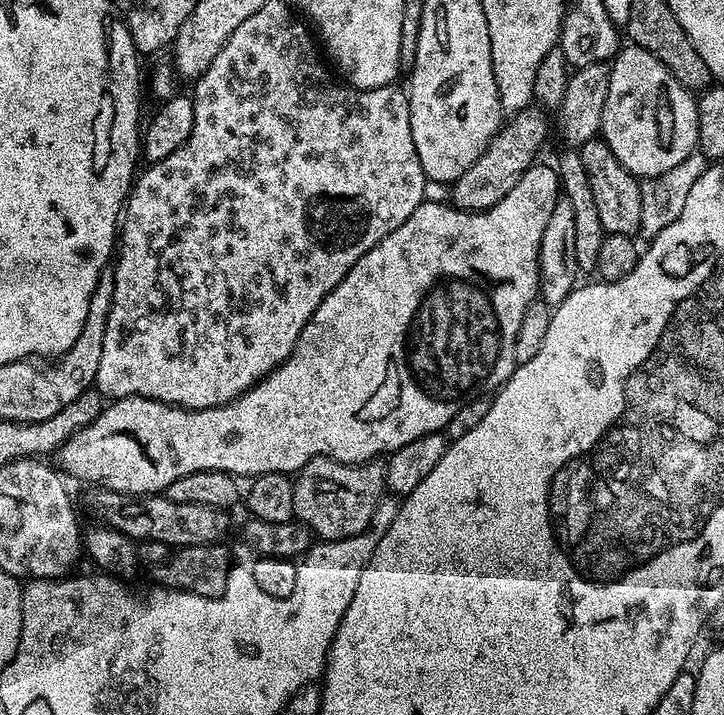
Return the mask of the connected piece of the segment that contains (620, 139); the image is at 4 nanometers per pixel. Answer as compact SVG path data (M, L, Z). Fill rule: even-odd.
M635 46L621 47L620 51L612 57L610 61L610 90L606 90L606 106L602 106L602 122L600 123L600 136L608 143L610 150L614 150L614 156L618 158L618 162L622 162L622 166L626 166L626 170L630 170L630 174L637 178L647 178L666 174L668 170L673 170L686 157L695 153L698 148L698 110L696 109L697 97L688 89L683 88L678 82L678 78L674 78L674 74L670 74L670 70L666 70L666 66L662 66L662 62L658 62L658 58L652 52L646 51L644 48Z

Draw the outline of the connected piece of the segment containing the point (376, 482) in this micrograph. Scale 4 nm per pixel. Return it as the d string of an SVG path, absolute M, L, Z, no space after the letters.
M316 456L295 473L295 519L321 541L362 534L371 526L377 506L385 499L384 470L385 465L380 462L343 464L329 456Z

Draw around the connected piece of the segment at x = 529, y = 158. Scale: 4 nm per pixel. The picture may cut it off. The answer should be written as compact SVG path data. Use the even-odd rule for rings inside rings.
M529 106L520 109L511 117L512 120L503 125L496 137L488 144L488 149L480 155L478 162L462 174L462 178L453 180L450 185L450 200L464 212L486 212L490 206L502 202L514 186L526 174L526 170L537 163L540 147L548 136L548 120L545 109L539 106Z

